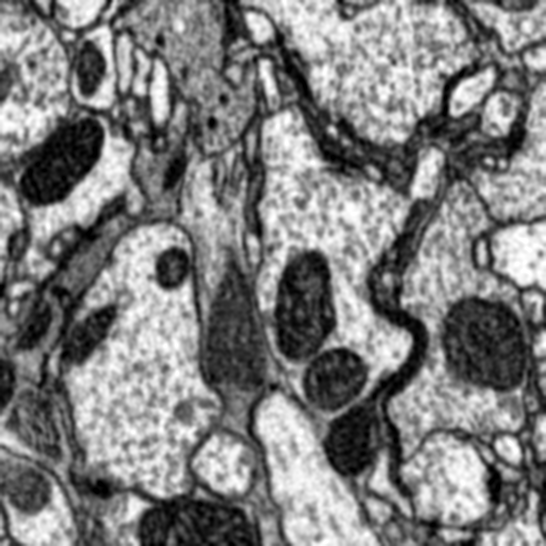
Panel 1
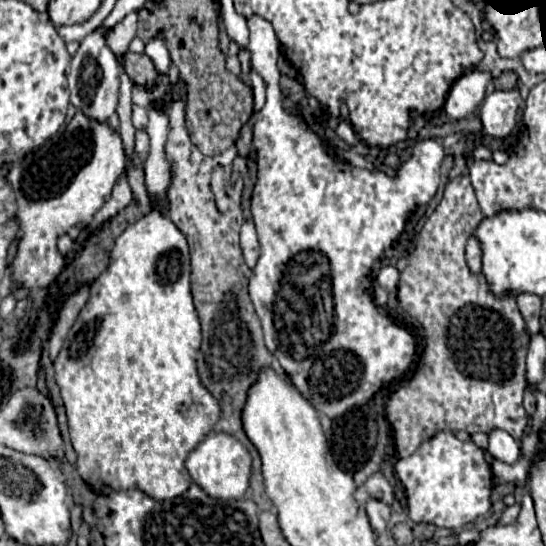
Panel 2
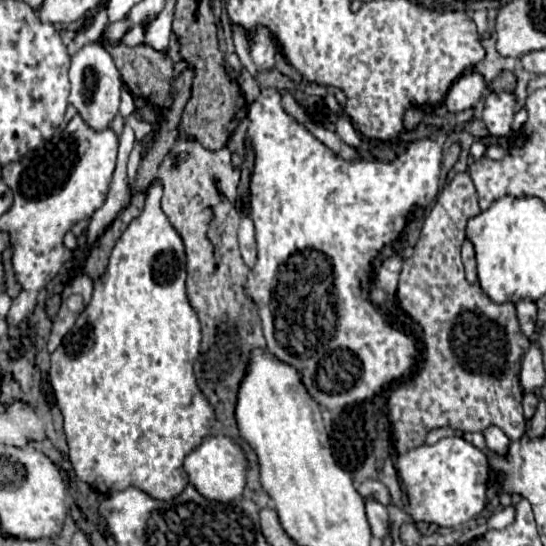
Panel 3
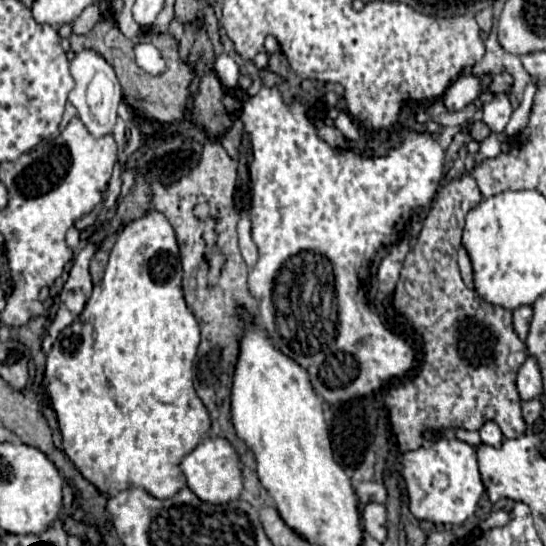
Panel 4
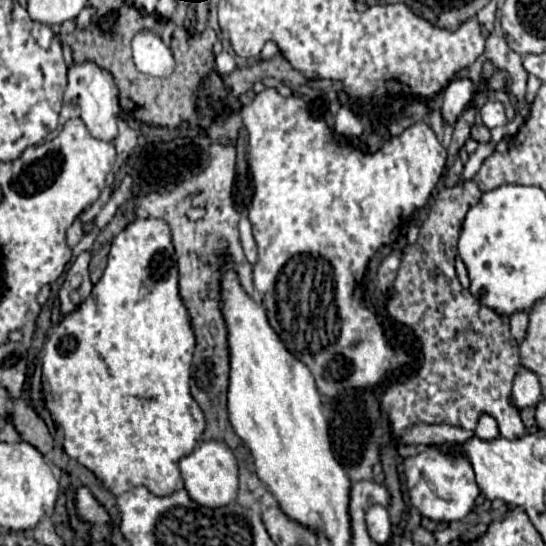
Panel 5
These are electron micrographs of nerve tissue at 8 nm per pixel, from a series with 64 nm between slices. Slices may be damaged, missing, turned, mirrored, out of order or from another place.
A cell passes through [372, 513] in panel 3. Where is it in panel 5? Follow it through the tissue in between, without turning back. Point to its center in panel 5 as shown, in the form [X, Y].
[379, 525]

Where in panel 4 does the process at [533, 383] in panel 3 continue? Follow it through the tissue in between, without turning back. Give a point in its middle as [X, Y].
[529, 379]

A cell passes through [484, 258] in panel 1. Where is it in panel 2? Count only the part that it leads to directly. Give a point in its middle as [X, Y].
[474, 252]

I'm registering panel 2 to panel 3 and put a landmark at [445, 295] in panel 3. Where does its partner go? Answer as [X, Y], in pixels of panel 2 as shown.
[445, 295]

